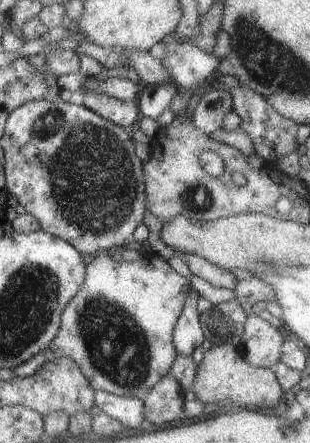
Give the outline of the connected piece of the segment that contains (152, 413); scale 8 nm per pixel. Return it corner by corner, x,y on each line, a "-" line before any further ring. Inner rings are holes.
168,373
142,396
143,419
146,427
166,426
181,418
183,393
175,379

